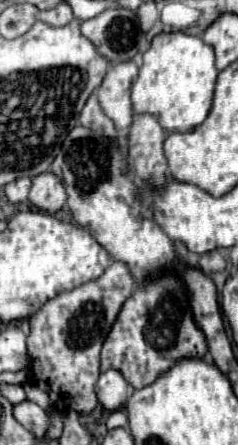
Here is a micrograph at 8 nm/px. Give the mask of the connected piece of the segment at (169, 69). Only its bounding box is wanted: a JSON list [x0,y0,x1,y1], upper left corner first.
[131,32,217,134]

